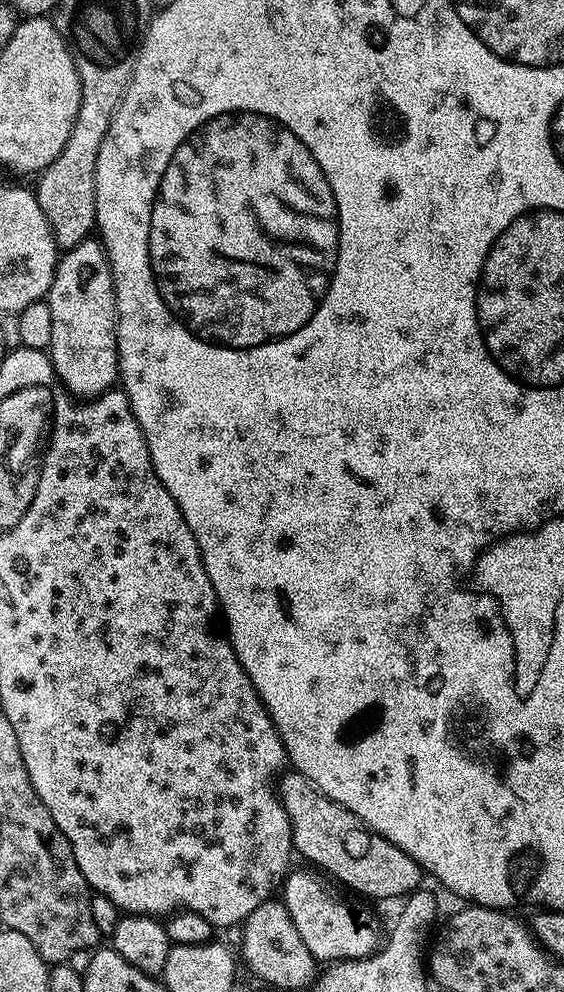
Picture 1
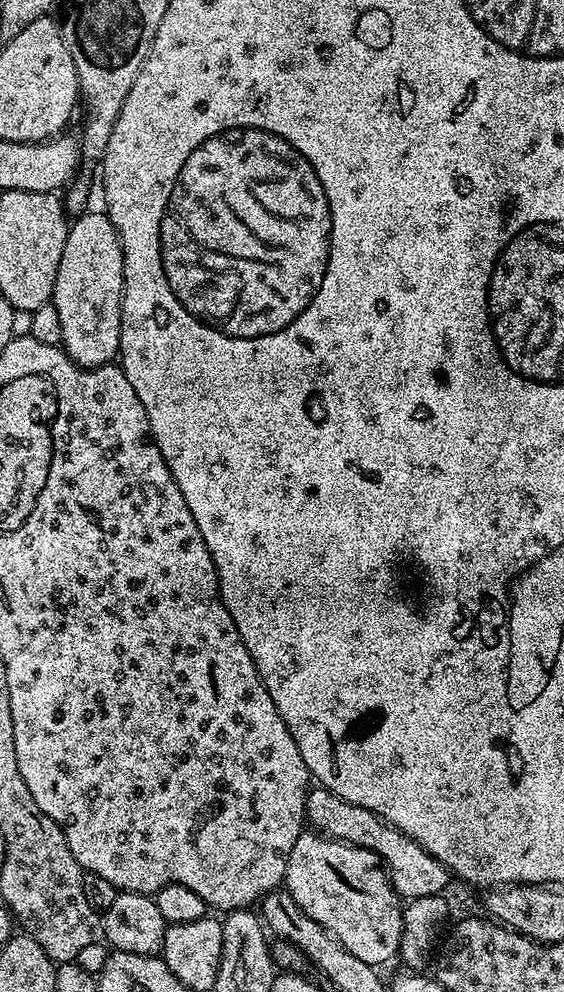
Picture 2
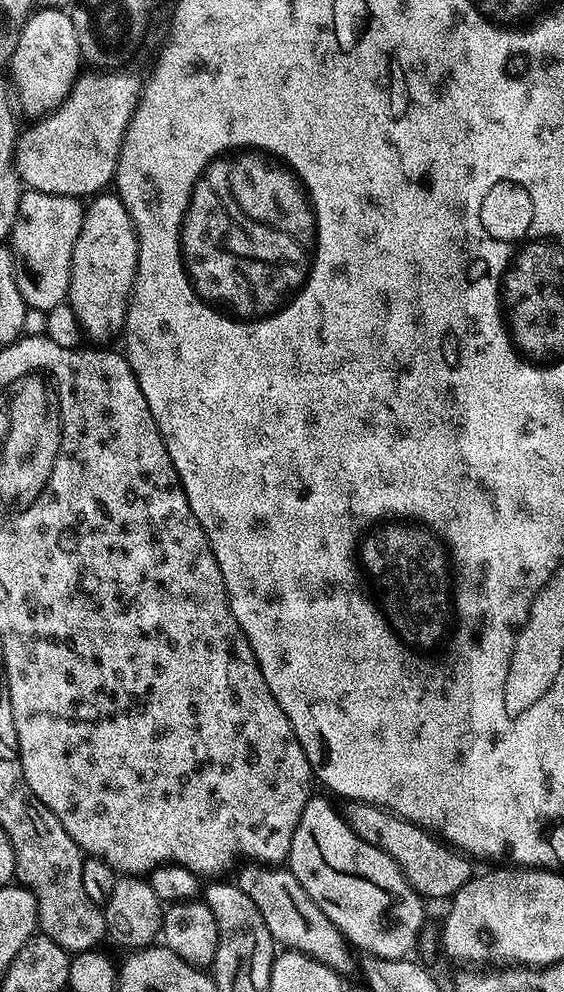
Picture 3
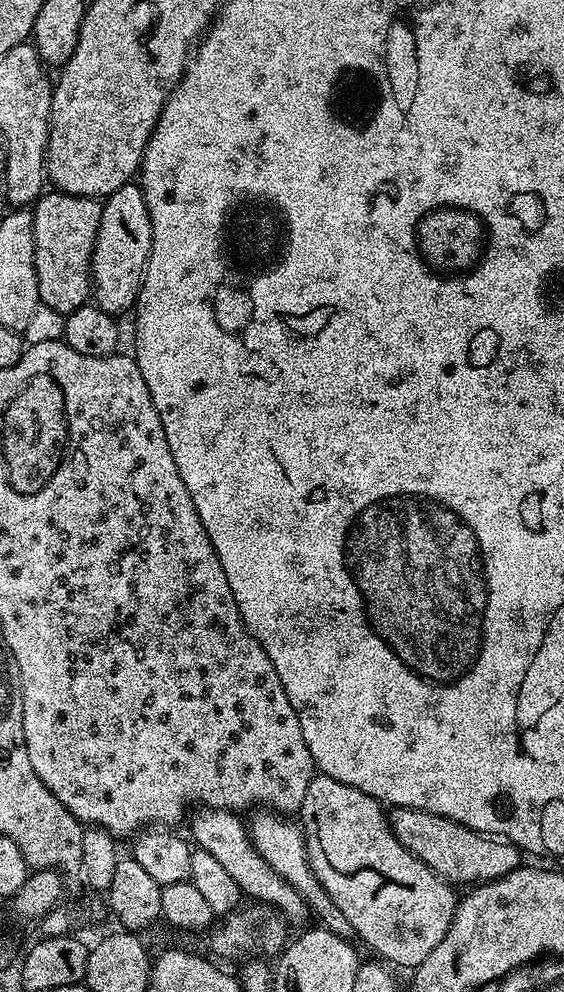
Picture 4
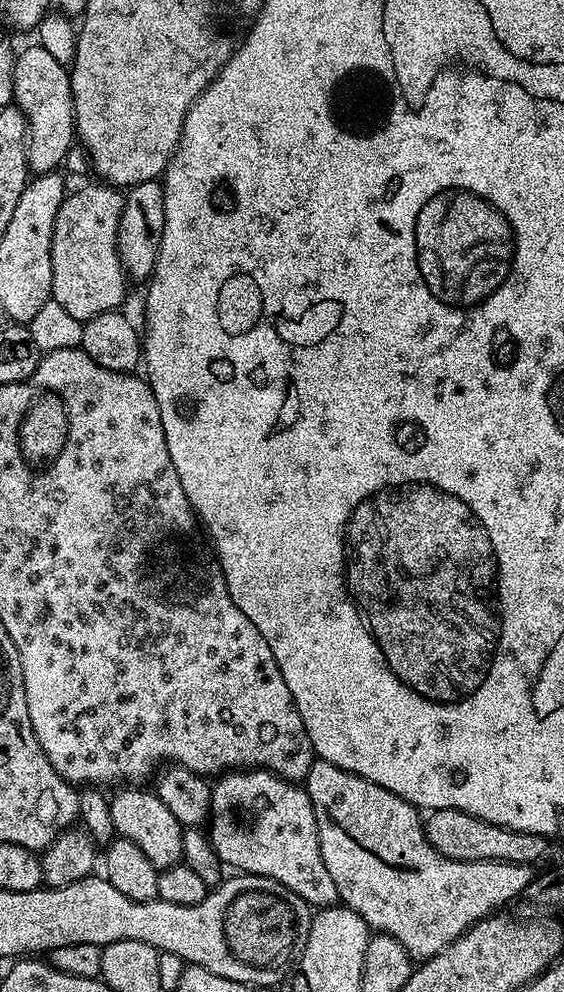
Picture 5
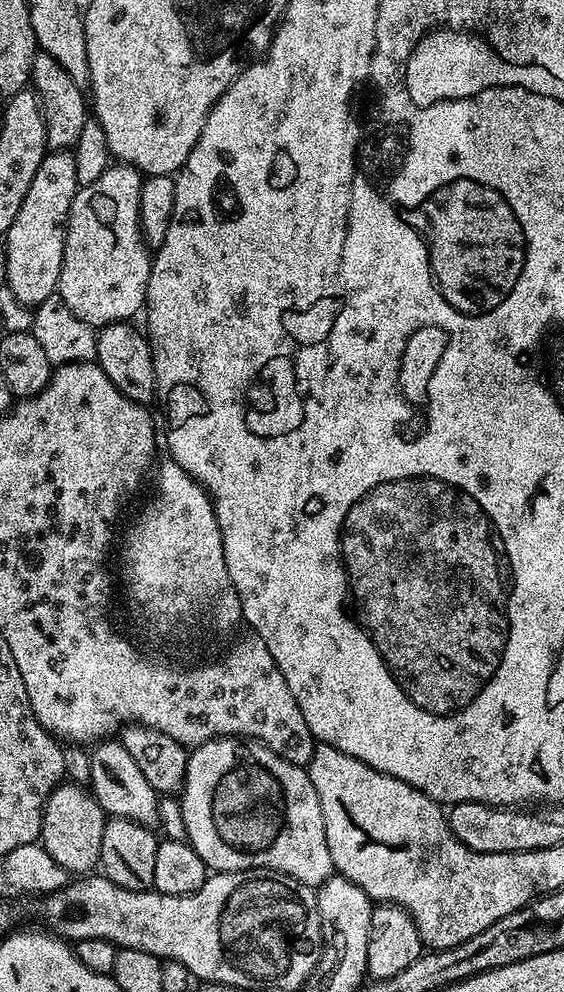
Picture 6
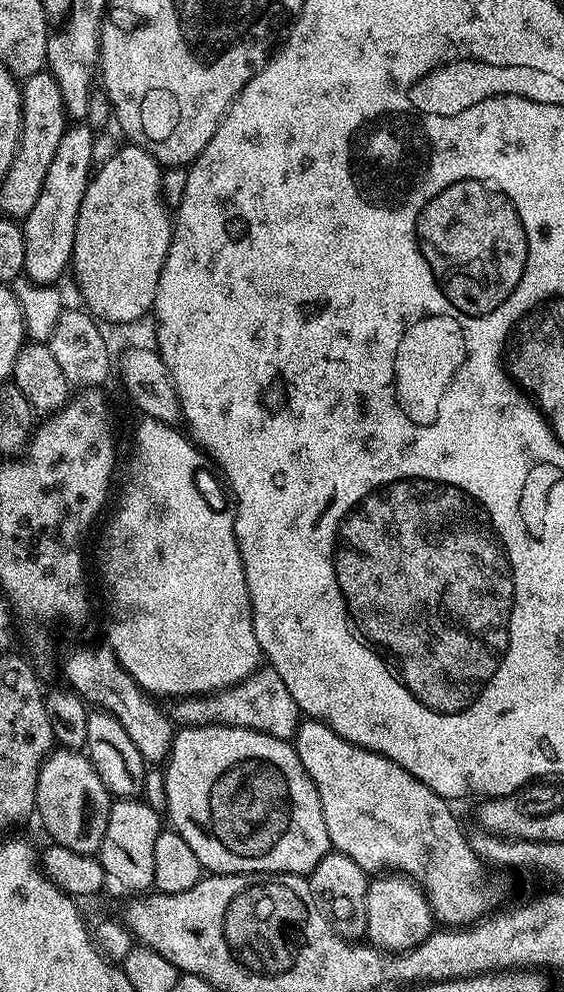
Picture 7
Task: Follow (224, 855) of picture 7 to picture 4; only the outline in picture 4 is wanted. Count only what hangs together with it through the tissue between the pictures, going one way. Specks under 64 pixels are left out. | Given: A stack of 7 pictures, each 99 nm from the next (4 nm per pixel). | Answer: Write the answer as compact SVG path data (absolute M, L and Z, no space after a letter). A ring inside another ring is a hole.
M256 814L250 820L250 835L252 844L258 850L262 858L266 858L266 862L270 862L270 866L274 866L274 870L278 870L278 874L282 874L282 878L286 878L290 882L290 886L294 886L294 890L298 890L298 894L308 905L309 909L314 910L320 915L319 923L323 927L329 928L334 934L344 939L351 939L355 932L350 922L346 922L346 914L342 914L342 910L338 910L338 906L334 902L334 898L330 898L330 894L326 894L326 890L322 886L322 882L318 882L318 878L314 874L314 870L308 861L308 847L304 841L304 830L299 823L296 824L292 818L277 818L272 814Z

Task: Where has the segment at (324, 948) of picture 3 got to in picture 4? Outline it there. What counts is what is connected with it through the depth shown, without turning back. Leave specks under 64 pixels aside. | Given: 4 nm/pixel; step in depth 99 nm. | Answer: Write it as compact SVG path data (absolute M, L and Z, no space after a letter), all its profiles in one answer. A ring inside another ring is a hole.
M200 806L191 813L191 816L193 836L191 839L195 847L202 851L209 851L221 863L223 869L234 878L245 897L270 905L288 922L304 920L308 915L310 916L310 909L298 894L298 890L294 890L294 886L290 886L290 882L282 878L282 874L278 874L278 870L274 870L274 866L266 862L266 858L260 856L252 844L252 837L245 821L243 824L240 821L243 819L237 813L227 812L224 808Z

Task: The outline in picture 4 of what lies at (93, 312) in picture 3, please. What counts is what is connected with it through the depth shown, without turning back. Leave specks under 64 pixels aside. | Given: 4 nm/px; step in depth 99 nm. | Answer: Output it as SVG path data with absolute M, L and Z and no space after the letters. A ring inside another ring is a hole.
M139 183L122 186L117 192L103 201L102 222L96 235L96 246L92 251L92 286L94 303L103 312L121 314L137 307L140 292L144 288L144 273L148 271L148 259L152 253L152 219L150 210L144 201L144 191Z

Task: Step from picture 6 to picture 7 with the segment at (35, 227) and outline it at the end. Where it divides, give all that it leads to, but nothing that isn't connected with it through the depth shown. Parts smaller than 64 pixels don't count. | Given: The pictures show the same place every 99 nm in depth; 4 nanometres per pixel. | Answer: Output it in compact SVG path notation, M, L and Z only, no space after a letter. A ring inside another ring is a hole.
M87 122L69 123L62 134L62 142L58 142L58 151L50 162L46 182L42 182L42 194L38 194L34 210L30 210L30 214L22 221L26 242L24 275L30 280L55 285L56 279L63 272L69 271L74 250L74 234L78 226L78 210L82 206L82 198L94 171L92 159L96 156L95 135L97 133Z

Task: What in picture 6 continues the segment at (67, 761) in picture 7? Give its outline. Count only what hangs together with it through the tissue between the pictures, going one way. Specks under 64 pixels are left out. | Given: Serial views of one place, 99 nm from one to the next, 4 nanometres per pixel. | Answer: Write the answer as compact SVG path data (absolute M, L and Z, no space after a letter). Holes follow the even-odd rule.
M61 782L48 796L39 843L43 844L46 854L50 854L50 858L69 874L88 874L100 863L105 823L106 813L87 787L75 782Z

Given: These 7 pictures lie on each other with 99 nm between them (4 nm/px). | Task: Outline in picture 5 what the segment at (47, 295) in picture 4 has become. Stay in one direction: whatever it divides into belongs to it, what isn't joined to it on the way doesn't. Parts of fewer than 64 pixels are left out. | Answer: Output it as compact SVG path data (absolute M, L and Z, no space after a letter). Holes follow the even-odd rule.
M95 183L65 195L54 218L50 250L51 299L56 300L71 317L81 322L103 312L117 311L128 292L124 285L124 265L120 262L120 251L116 248L125 193L113 185Z

